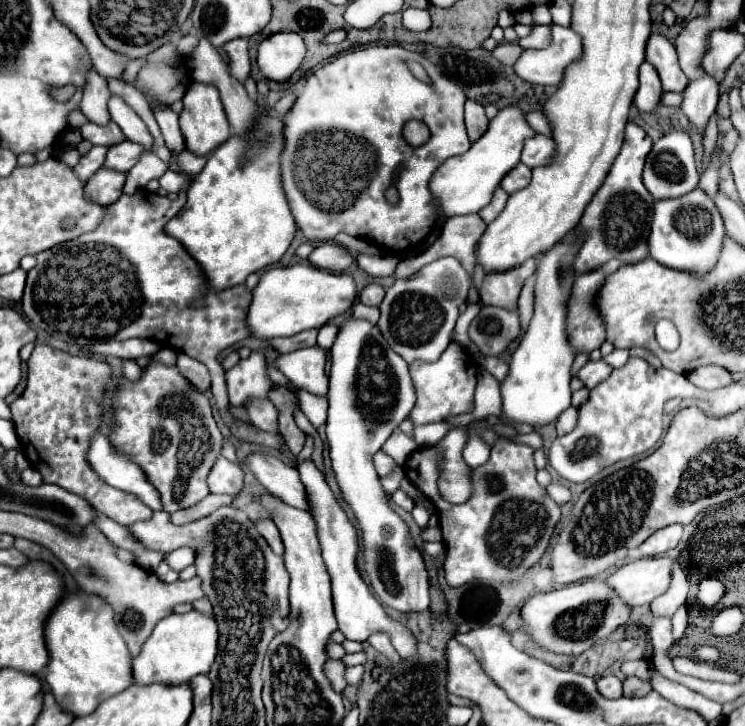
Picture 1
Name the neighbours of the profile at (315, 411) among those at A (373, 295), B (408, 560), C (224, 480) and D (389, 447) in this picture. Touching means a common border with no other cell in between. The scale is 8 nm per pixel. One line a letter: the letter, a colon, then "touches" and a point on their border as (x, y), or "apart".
A: apart
B: touches (327, 409)
C: apart
D: apart

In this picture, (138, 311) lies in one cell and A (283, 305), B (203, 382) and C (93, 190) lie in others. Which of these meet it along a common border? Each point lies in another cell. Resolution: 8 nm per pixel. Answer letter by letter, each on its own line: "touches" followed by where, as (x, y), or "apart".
A: touches (247, 313)
B: touches (202, 363)
C: touches (115, 201)

